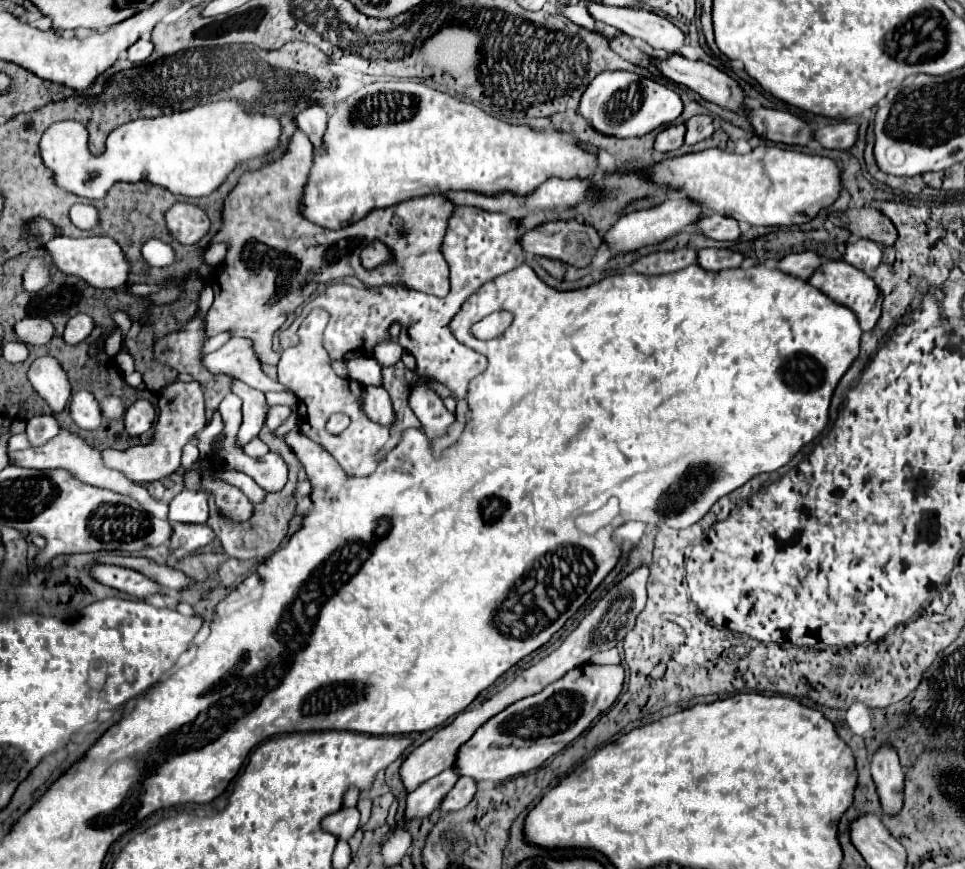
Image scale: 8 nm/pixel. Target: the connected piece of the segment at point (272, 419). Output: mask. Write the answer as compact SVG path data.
M271 406L265 424L271 431L274 431L287 420L289 414L285 406Z

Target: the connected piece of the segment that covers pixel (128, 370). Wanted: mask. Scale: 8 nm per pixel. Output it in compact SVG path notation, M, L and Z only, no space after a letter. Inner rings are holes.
M124 343L121 344L121 351L115 356L115 362L122 374L131 374L135 371L135 361L131 355L123 351Z

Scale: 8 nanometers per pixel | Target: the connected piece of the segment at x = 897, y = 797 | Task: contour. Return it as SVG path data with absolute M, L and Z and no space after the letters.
M881 746L871 760L871 776L877 784L877 794L885 814L895 816L903 806L903 768L893 746Z

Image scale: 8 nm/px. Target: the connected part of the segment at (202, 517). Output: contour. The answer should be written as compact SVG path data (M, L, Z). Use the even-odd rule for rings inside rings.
M183 490L169 504L169 520L171 522L207 522L209 506L207 494L199 490Z

